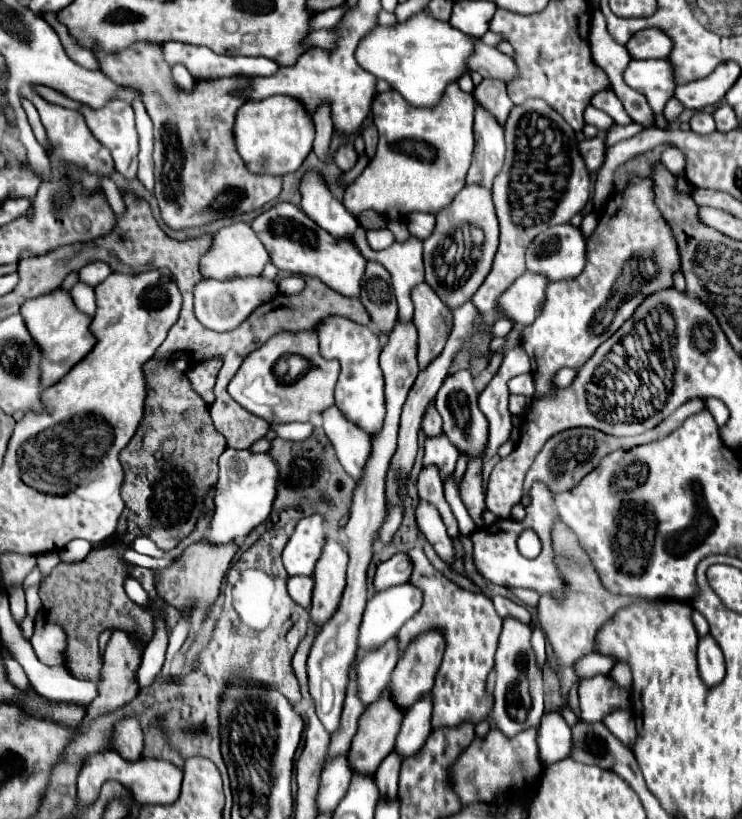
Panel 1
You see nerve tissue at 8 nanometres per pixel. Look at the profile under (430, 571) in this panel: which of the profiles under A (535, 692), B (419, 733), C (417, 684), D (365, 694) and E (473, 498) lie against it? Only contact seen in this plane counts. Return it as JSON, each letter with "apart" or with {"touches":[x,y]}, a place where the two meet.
{"A":{"touches":[497,643]},"B":{"touches":[431,709]},"C":{"touches":[443,651]},"D":{"touches":[398,644]},"E":"apart"}

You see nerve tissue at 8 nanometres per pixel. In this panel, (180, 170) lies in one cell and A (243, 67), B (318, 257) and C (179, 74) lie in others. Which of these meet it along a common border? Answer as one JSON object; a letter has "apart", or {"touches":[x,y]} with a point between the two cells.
{"A":{"touches":[224,76]},"B":{"touches":[268,205]},"C":{"touches":[178,84]}}

